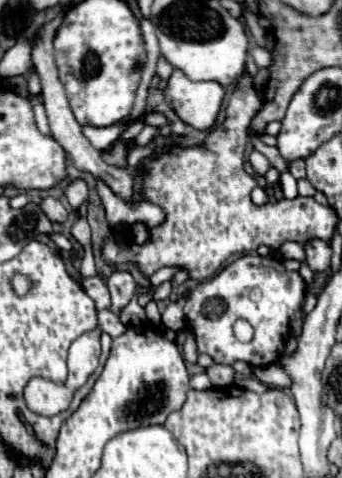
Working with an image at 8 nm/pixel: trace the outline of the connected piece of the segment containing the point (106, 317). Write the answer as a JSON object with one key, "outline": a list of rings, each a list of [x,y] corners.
{"outline":[[[109,309],[99,311],[99,313],[97,313],[97,319],[99,319],[97,329],[99,329],[101,333],[111,335],[111,337],[119,337],[119,335],[127,329],[127,327],[119,321],[119,317],[117,317],[117,315],[113,315]]]}

